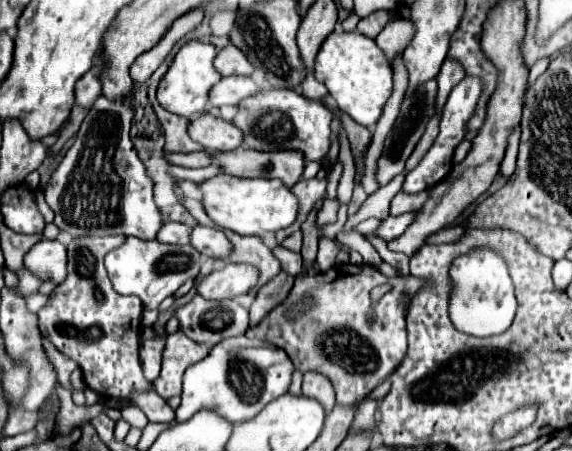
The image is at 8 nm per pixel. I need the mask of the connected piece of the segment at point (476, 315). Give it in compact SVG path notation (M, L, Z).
M475 249L455 259L451 263L449 275L451 275L449 319L459 331L475 337L489 337L509 329L517 311L517 299L513 281L501 255L497 255L491 249Z

